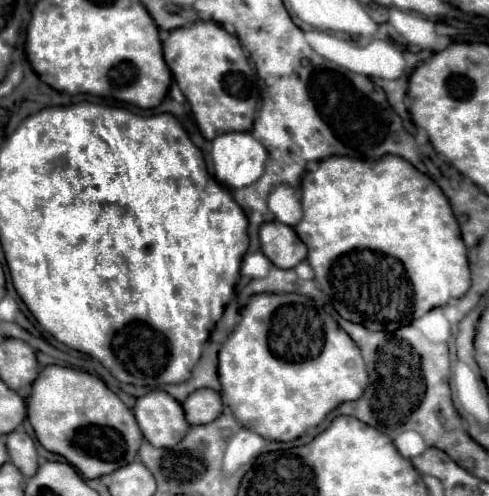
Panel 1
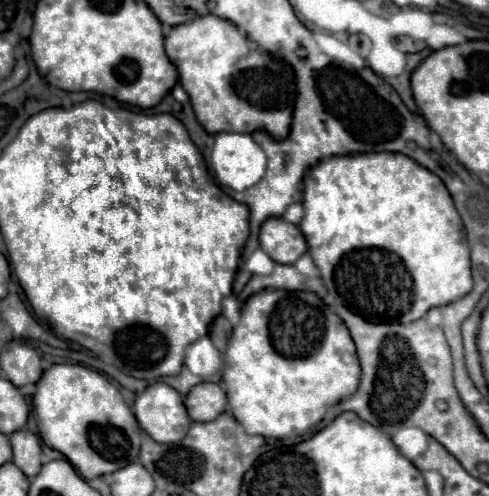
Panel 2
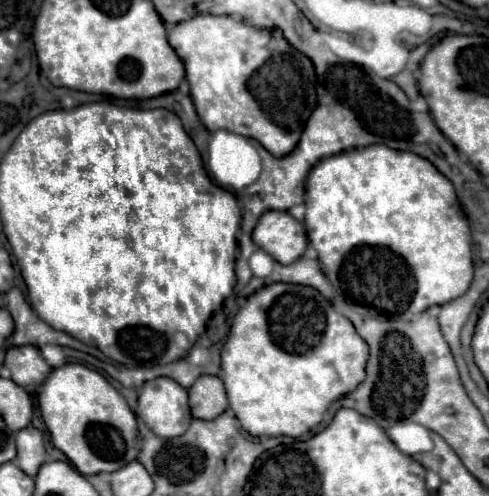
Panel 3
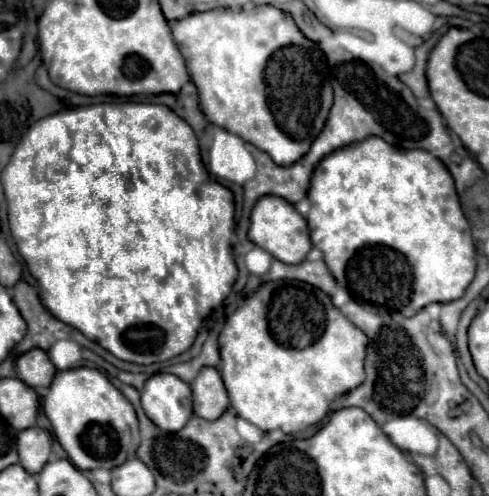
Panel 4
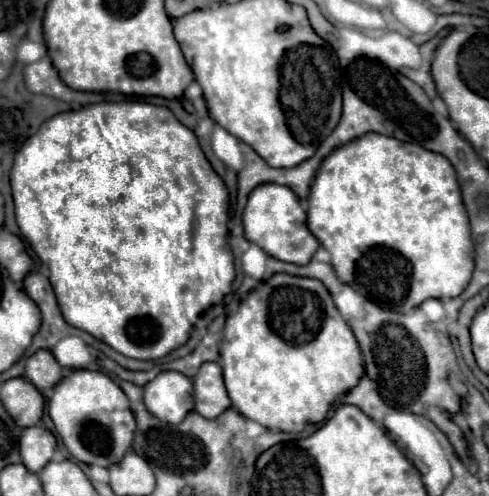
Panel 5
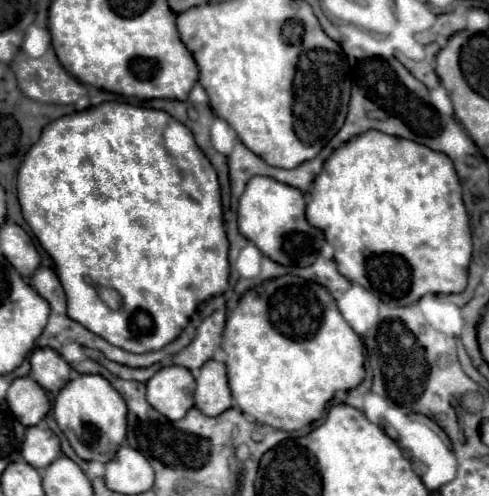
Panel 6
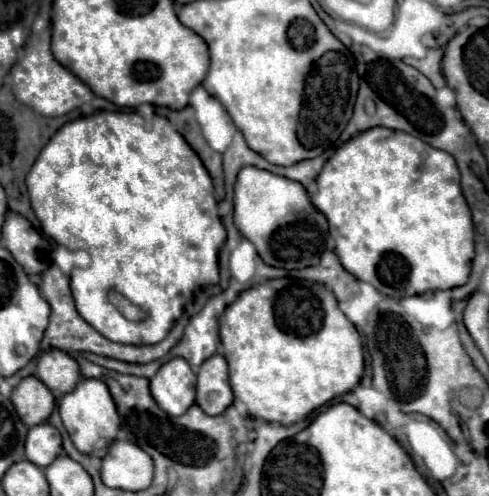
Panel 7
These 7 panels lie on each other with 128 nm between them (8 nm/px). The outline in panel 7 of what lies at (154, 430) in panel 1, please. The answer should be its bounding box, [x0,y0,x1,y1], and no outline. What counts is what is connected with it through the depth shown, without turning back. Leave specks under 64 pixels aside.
[150,358,196,416]

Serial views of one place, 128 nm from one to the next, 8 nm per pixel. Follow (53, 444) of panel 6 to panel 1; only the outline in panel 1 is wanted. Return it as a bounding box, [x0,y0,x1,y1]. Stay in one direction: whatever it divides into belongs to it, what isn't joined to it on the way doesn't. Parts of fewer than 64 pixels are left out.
[6,428,38,478]

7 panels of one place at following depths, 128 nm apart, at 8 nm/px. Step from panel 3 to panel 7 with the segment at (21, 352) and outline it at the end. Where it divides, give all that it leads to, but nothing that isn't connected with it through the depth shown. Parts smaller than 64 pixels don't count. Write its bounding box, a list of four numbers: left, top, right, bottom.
[38,348,80,394]

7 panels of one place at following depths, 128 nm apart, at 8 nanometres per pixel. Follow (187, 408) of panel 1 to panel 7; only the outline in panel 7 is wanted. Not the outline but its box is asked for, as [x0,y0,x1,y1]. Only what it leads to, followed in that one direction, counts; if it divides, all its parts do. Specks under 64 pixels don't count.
[196,354,232,416]

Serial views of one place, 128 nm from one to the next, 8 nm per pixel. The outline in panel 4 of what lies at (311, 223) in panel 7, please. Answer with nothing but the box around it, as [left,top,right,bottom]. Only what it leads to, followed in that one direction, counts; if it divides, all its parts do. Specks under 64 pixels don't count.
[248,196,312,264]

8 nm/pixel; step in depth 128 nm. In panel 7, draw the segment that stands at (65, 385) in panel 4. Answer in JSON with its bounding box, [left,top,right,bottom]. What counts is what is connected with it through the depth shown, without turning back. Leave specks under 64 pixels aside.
[58,378,120,458]

